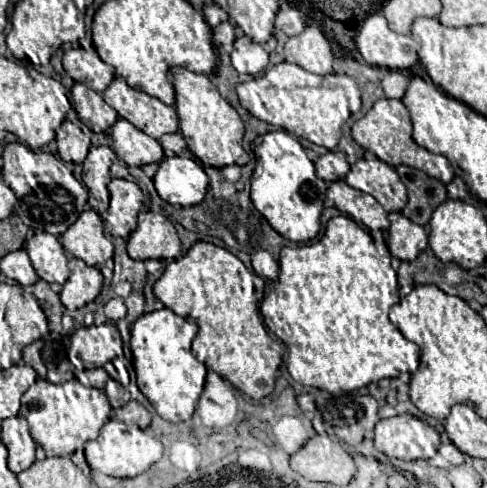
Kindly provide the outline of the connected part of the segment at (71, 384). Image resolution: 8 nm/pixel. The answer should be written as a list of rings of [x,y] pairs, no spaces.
[[[38,378],[22,396],[20,412],[28,420],[32,438],[46,450],[46,456],[72,456],[82,452],[84,442],[98,438],[100,428],[110,420],[110,402],[104,390],[86,388],[78,380],[52,384]]]

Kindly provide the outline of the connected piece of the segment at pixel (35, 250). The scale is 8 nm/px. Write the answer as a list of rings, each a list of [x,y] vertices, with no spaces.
[[[38,228],[34,231],[34,236],[26,240],[24,250],[30,256],[36,274],[44,282],[64,284],[68,280],[68,258],[56,236]]]

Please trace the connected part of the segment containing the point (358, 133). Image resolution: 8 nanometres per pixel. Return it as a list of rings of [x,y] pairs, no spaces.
[[[378,100],[370,112],[358,120],[354,126],[352,126],[352,138],[364,148],[364,150],[370,150],[374,152],[382,162],[390,164],[390,166],[400,166],[400,164],[406,164],[406,166],[412,166],[412,168],[418,168],[418,170],[424,170],[428,176],[432,178],[440,178],[444,184],[448,184],[452,178],[454,178],[454,170],[450,166],[450,162],[444,158],[444,156],[436,156],[432,152],[428,152],[426,148],[418,146],[414,140],[412,140],[412,122],[410,122],[410,112],[408,108],[404,106],[402,100]]]

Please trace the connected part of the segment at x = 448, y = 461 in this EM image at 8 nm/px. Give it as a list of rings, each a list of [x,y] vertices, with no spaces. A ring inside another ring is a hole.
[[[444,442],[436,454],[436,458],[430,458],[428,464],[430,466],[440,466],[440,468],[448,468],[454,464],[462,464],[464,462],[464,454],[452,444],[452,442]]]

